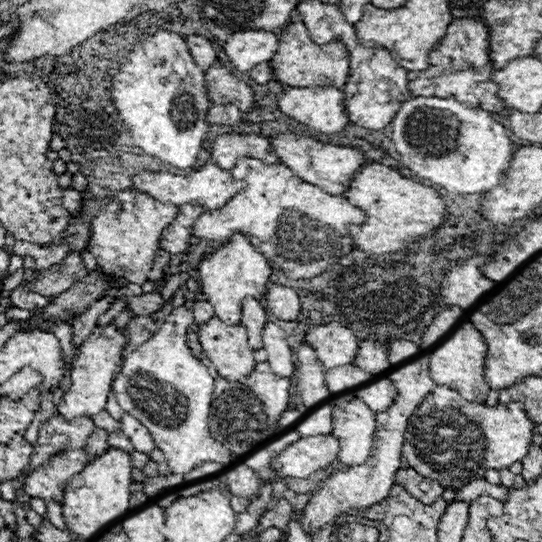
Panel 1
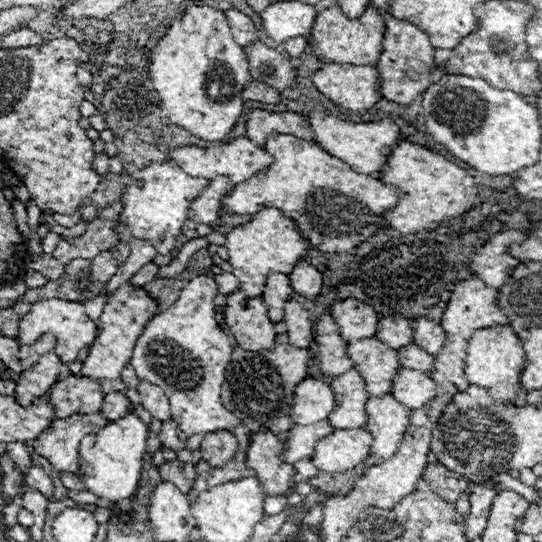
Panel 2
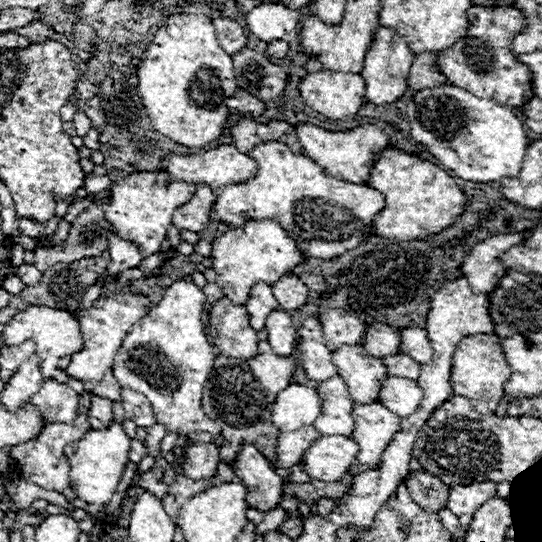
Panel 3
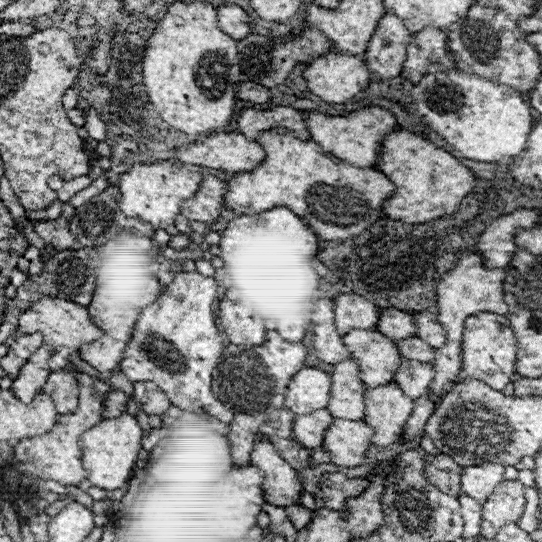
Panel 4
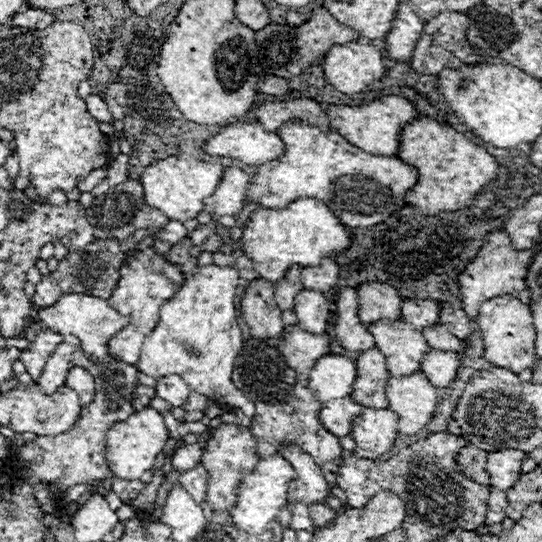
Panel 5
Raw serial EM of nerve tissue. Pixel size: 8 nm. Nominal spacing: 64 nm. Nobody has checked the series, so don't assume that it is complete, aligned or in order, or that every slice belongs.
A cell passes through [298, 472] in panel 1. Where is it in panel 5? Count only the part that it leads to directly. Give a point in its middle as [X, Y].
[375, 430]

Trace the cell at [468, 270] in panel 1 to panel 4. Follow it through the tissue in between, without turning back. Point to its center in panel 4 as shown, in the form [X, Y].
[498, 242]

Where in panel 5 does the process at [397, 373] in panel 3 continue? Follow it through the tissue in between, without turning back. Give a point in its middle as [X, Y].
[441, 339]

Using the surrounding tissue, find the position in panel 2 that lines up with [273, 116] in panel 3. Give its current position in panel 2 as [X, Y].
[291, 109]

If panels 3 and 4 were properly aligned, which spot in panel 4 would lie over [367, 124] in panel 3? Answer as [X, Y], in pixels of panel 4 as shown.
[369, 107]

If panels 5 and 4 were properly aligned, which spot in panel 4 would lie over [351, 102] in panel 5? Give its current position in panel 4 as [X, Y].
[336, 113]

